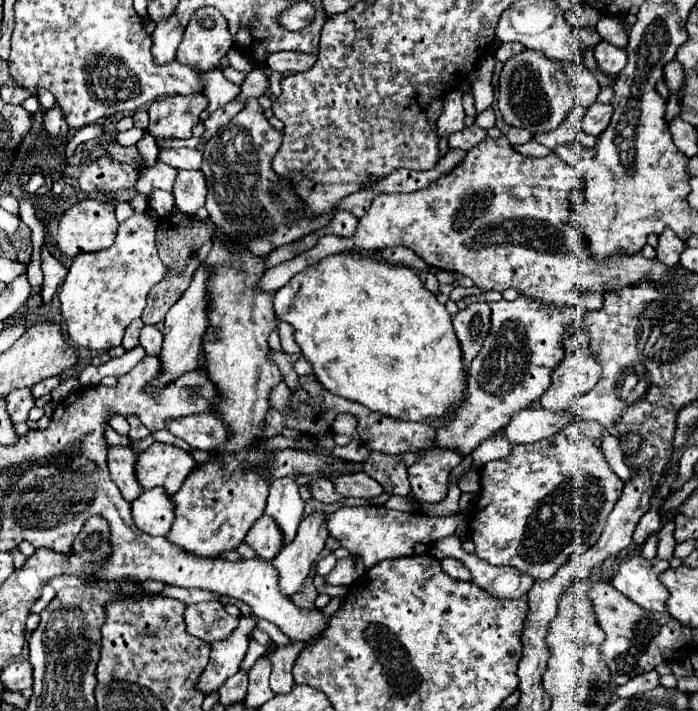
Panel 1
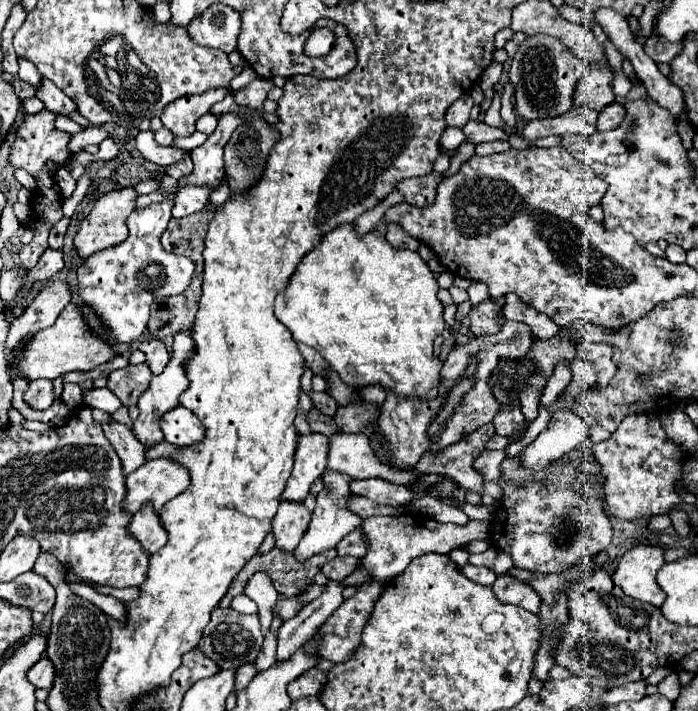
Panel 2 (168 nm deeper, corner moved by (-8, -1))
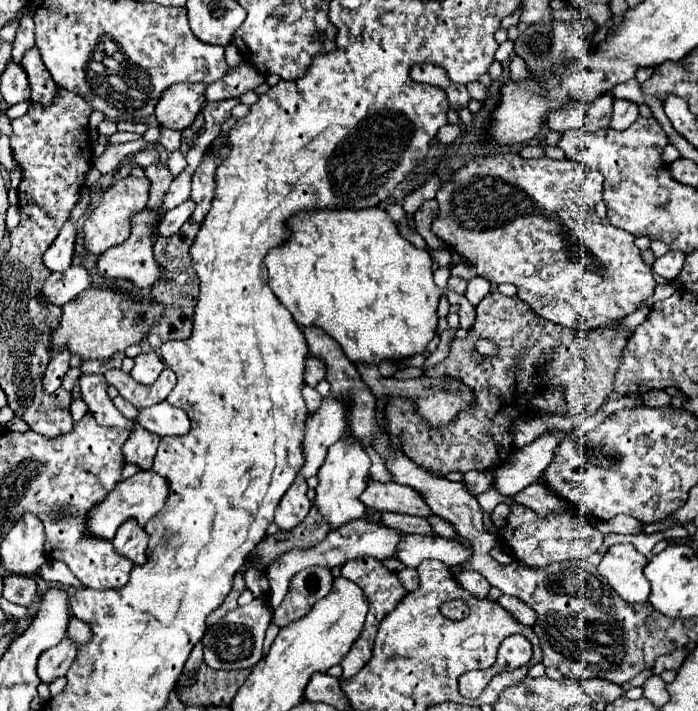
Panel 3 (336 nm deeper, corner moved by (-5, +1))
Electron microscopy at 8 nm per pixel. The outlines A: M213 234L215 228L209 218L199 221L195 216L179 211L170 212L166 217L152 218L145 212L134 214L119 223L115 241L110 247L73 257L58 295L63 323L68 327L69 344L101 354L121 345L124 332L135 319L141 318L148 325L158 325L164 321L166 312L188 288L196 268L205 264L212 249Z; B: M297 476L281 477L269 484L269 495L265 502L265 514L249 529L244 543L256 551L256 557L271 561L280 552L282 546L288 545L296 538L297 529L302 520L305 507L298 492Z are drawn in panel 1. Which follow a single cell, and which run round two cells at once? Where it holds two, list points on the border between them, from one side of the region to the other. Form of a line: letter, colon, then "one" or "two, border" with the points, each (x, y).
A: two, border (157, 218), (155, 246), (158, 258), (166, 269), (163, 276), (147, 292), (141, 317)
B: two, border (265, 514), (279, 528), (283, 545)

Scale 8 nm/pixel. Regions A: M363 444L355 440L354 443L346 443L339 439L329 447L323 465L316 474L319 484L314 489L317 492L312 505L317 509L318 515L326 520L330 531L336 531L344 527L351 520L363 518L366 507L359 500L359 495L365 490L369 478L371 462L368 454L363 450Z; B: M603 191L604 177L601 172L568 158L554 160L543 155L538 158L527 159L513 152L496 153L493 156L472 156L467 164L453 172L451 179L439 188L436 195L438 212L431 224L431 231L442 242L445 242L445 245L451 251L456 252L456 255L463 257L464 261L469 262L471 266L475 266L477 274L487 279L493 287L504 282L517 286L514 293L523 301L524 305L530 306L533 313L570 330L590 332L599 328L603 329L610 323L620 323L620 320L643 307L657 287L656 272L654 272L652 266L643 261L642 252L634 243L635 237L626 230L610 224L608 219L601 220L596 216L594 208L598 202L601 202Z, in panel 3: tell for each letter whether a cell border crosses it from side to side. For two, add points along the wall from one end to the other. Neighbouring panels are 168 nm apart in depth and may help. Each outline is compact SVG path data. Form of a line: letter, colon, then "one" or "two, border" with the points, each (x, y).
A: one
B: one

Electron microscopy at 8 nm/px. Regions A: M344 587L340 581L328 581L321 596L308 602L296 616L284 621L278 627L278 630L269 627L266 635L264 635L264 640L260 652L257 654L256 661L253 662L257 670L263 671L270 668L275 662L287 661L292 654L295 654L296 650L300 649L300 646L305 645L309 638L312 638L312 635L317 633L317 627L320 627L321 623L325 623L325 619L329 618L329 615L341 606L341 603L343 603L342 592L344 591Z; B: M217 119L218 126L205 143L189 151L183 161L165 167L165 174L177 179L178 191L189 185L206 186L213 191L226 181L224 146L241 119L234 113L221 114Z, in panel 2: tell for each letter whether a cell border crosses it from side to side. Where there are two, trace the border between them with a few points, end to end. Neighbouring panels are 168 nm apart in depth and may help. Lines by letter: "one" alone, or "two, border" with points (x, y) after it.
A: two, border (277, 630), (275, 654), (277, 661)
B: two, border (188, 155), (192, 160), (191, 172), (177, 179)

